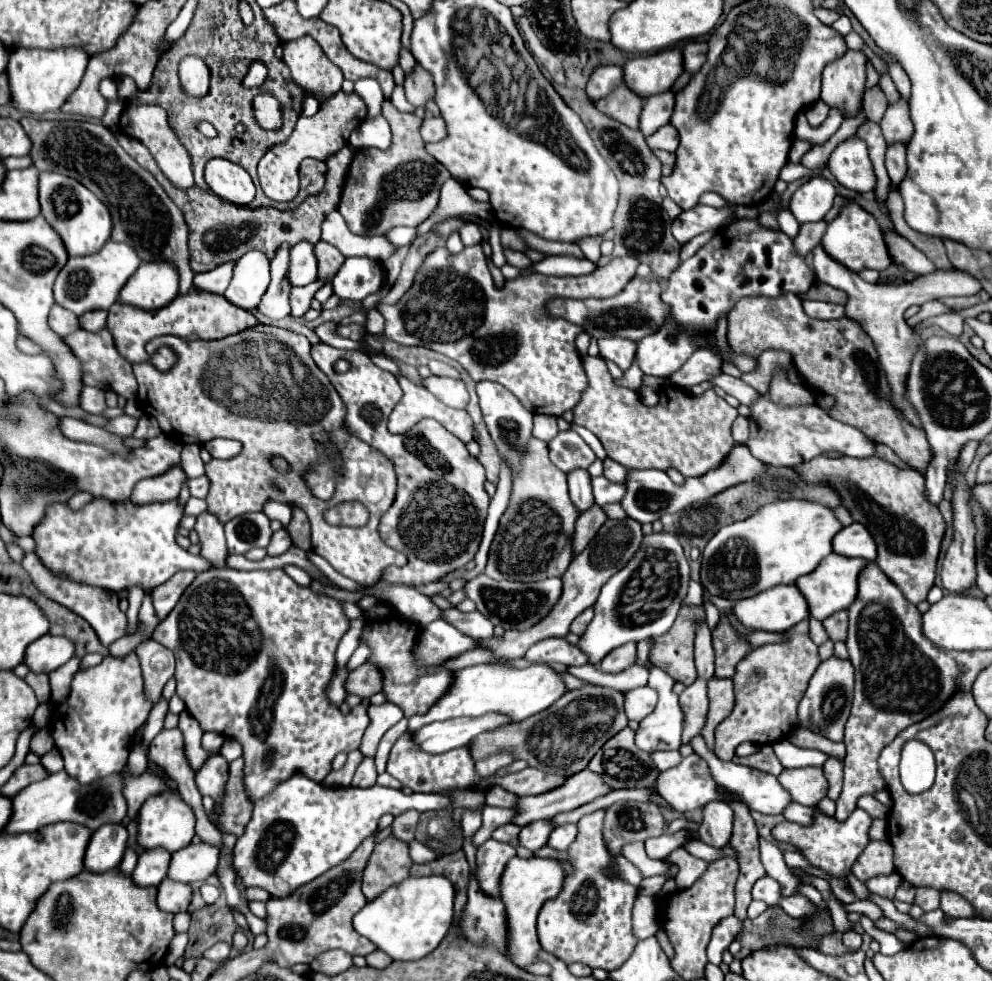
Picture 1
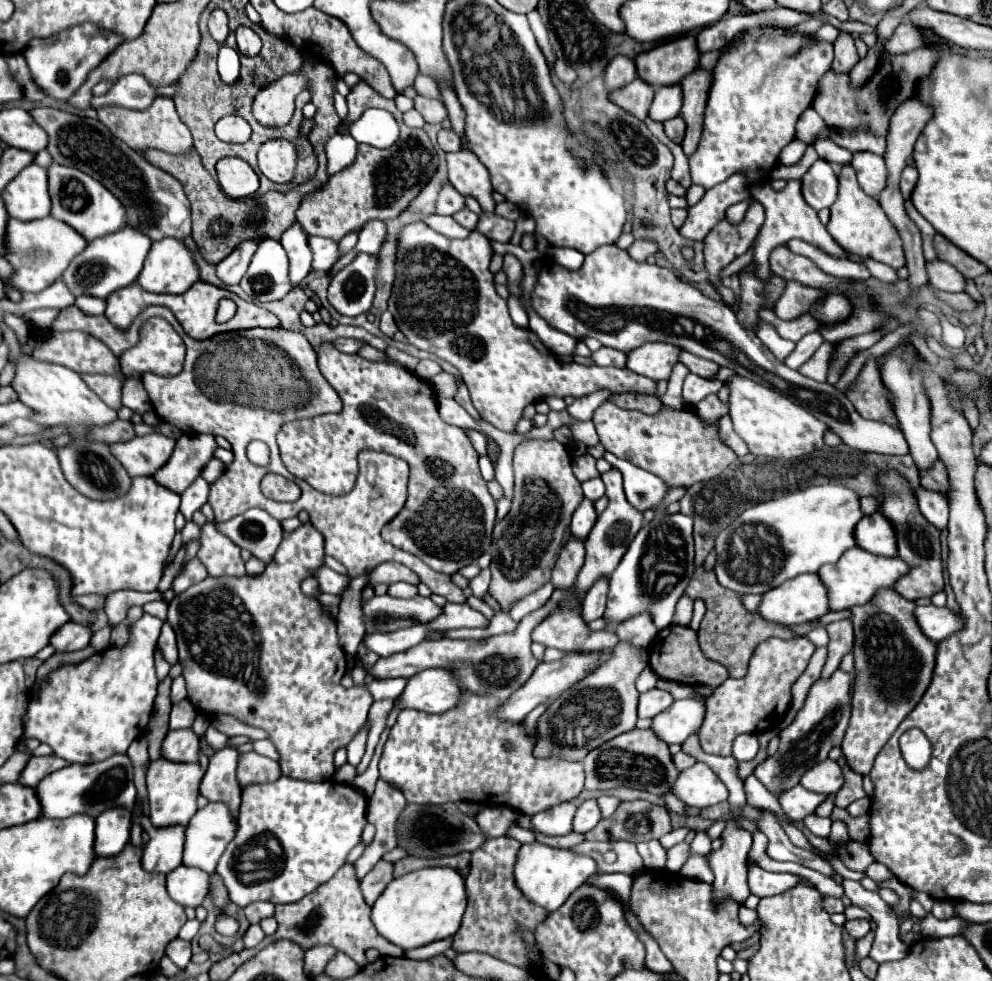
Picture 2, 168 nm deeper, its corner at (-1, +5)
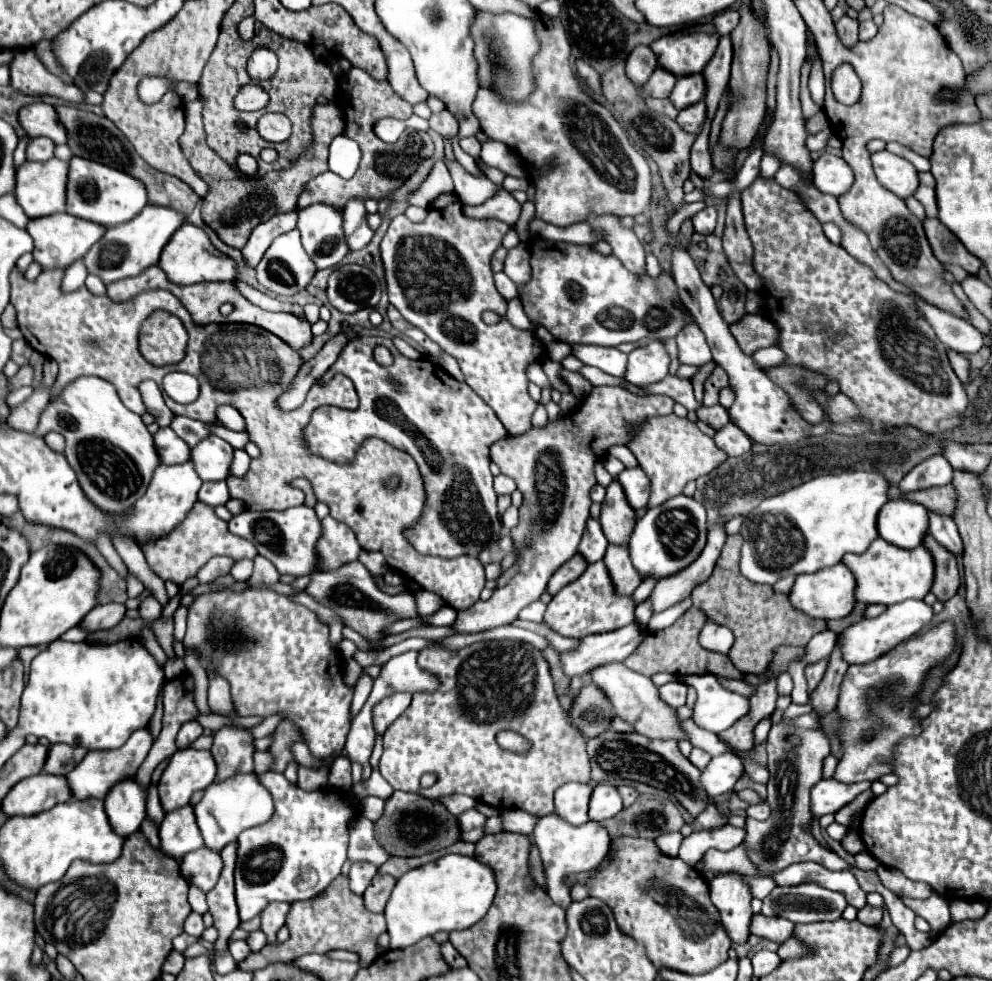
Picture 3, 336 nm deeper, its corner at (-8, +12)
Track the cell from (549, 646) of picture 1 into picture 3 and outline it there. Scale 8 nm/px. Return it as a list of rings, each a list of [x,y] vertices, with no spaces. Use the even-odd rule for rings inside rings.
[[[594,562],[588,564],[588,568],[584,570],[584,574],[564,586],[548,604],[546,614],[544,614],[544,622],[558,632],[560,636],[566,638],[584,638],[588,634],[598,634],[598,632],[612,632],[618,630],[626,624],[630,624],[634,620],[634,604],[632,598],[626,596],[618,596],[614,594],[614,588],[610,586],[610,576],[606,574],[606,568],[602,566],[602,562]]]

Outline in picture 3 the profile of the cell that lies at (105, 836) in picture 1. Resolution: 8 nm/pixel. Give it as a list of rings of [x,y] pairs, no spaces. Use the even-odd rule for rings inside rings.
[[[134,780],[120,782],[106,796],[104,808],[112,830],[118,836],[128,838],[140,828],[146,816],[146,792]]]

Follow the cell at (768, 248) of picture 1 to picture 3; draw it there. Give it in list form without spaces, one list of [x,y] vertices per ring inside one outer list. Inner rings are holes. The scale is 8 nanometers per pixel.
[[[654,340],[628,354],[628,370],[624,376],[628,378],[630,384],[644,386],[666,378],[668,368],[670,368],[670,354],[666,352],[662,342]]]

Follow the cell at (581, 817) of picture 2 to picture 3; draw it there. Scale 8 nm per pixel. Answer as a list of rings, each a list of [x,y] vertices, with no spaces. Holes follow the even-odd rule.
[[[598,784],[594,786],[592,798],[590,798],[590,820],[600,822],[606,818],[612,818],[622,810],[622,798],[618,790],[610,784]]]

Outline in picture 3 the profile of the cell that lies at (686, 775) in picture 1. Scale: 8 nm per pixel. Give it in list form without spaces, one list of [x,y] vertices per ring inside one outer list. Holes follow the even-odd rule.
[[[732,752],[720,754],[710,760],[710,764],[700,774],[700,784],[706,790],[706,796],[714,800],[720,794],[726,794],[734,788],[736,780],[740,778],[740,772],[744,772],[744,766],[738,756]]]

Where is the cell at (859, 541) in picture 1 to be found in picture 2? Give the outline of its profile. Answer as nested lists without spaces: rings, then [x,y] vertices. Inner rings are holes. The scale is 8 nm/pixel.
[[[881,511],[867,515],[859,521],[859,525],[855,527],[855,539],[859,547],[875,555],[883,555],[883,557],[897,555],[893,525],[887,521],[887,517],[883,517]]]

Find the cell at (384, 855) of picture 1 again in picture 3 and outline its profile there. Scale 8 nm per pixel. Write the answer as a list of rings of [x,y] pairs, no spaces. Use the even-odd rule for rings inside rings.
[[[376,872],[376,876],[372,878],[370,886],[364,892],[364,904],[370,912],[384,912],[386,900],[390,898],[390,892],[394,888],[396,880],[390,874],[380,874]]]

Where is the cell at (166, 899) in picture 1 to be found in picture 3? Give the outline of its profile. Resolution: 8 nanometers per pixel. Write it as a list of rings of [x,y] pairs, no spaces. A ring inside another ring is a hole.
[[[204,848],[186,854],[186,858],[182,858],[180,864],[180,874],[188,882],[198,886],[202,892],[210,892],[216,886],[220,870],[222,870],[220,854],[214,854],[212,850]]]

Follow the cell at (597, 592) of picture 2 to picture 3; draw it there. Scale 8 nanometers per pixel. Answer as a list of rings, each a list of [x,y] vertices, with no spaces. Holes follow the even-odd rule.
[[[608,546],[606,556],[604,556],[604,564],[610,574],[612,586],[614,586],[616,594],[620,594],[620,596],[632,594],[638,588],[638,584],[642,582],[634,574],[634,566],[630,566],[628,546]]]

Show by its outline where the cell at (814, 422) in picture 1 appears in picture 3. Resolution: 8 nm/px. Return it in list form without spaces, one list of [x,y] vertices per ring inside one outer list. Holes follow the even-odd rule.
[[[684,248],[674,250],[672,274],[674,274],[674,280],[678,284],[680,298],[694,314],[700,330],[706,334],[714,362],[718,366],[722,366],[730,378],[730,388],[736,394],[736,400],[730,406],[732,422],[738,428],[742,428],[758,444],[794,444],[794,442],[808,438],[812,424],[800,416],[800,412],[794,408],[790,396],[768,378],[768,374],[754,362],[754,358],[738,346],[734,334],[730,332],[730,326],[718,314],[718,308],[716,308],[716,302],[714,302],[710,288],[702,282],[692,258],[688,256],[688,252]]]

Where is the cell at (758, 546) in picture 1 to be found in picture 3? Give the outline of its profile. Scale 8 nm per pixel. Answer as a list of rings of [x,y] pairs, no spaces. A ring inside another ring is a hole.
[[[842,472],[830,476],[812,478],[796,488],[790,488],[782,494],[762,500],[742,522],[740,534],[744,538],[740,572],[750,582],[756,584],[776,584],[784,576],[798,576],[806,572],[816,572],[828,566],[834,566],[842,560],[844,554],[864,552],[870,542],[878,536],[876,516],[880,508],[888,502],[888,482],[874,472]]]

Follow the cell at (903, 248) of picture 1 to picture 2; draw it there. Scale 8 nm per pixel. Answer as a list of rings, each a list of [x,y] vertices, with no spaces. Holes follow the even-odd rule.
[[[933,261],[927,263],[927,271],[931,277],[931,285],[941,289],[941,291],[951,291],[951,293],[963,293],[967,279],[951,267],[947,261]]]

